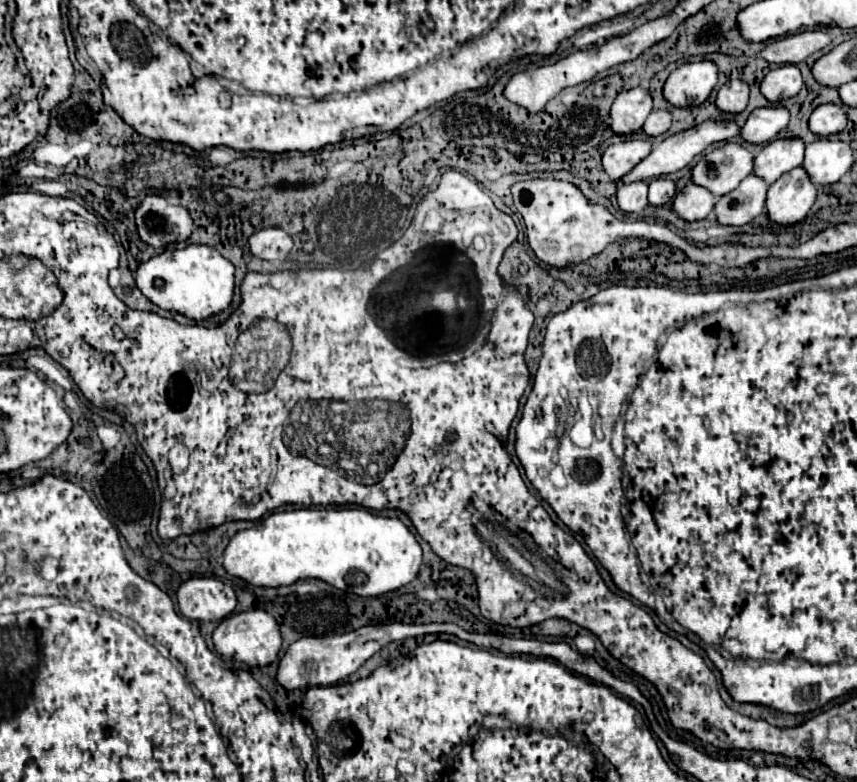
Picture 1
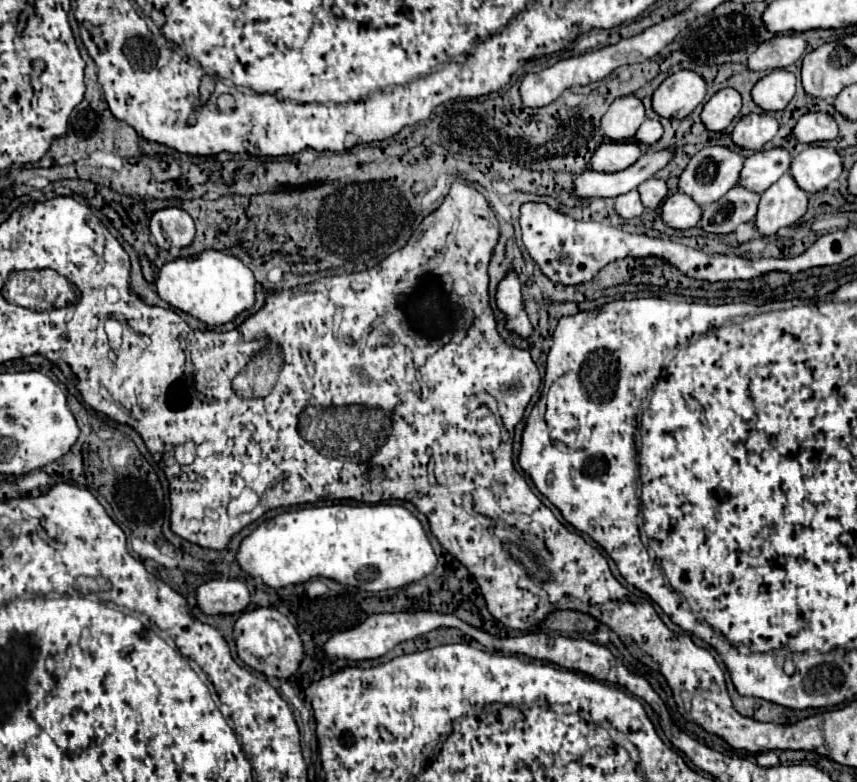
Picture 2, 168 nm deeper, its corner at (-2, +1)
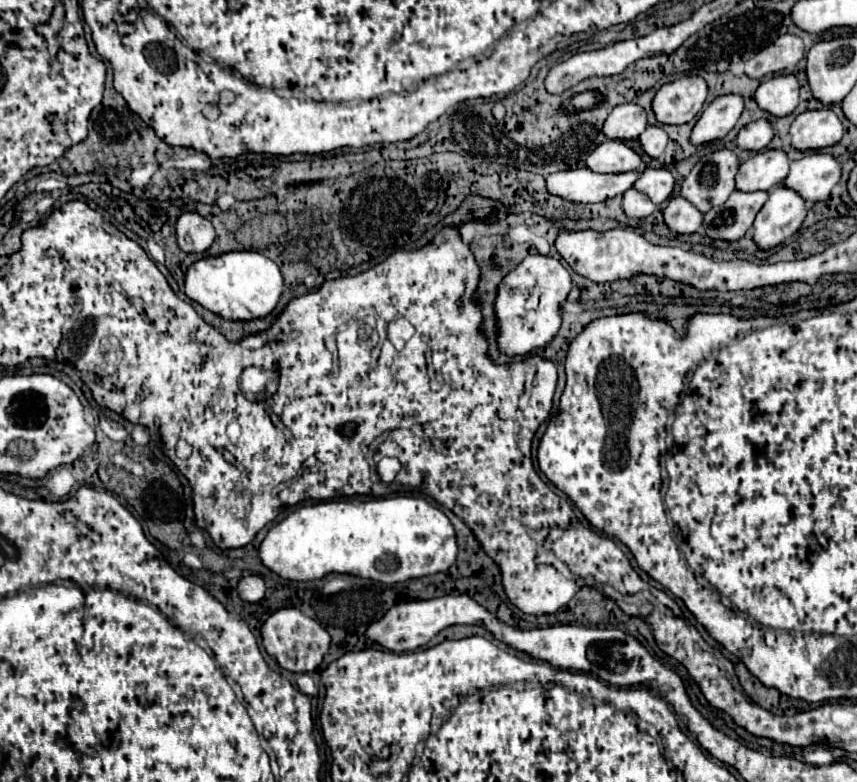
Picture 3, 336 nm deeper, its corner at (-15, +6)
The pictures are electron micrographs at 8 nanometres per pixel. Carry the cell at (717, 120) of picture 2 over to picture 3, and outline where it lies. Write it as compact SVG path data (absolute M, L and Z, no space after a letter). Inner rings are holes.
M740 95L716 97L696 121L690 133L690 143L704 145L726 137L726 133L736 125L742 109L744 109L744 101Z

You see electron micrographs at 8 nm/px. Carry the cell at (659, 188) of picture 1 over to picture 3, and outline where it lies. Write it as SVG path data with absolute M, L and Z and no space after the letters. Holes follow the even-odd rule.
M646 167L640 173L640 179L636 179L636 183L632 185L636 191L644 193L646 197L650 197L652 203L660 205L662 201L666 201L672 193L674 187L674 177L668 169L652 169Z

